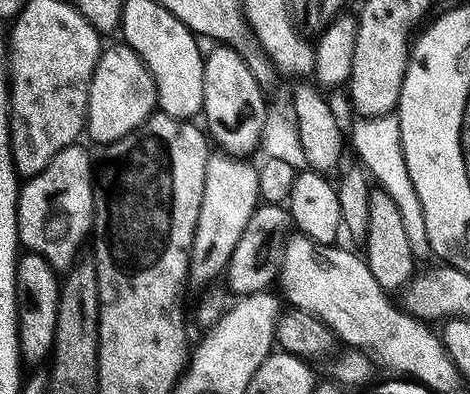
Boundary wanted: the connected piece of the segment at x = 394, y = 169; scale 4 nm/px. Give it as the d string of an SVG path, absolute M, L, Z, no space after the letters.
M396 113L384 114L378 118L361 118L353 126L353 154L359 159L361 166L371 175L378 187L390 194L391 200L402 216L404 231L407 232L408 243L413 257L417 260L430 257L427 240L427 224L423 216L423 204L419 204L419 196L415 192L415 184L411 184L411 176L407 172L407 160L401 147L401 133Z

